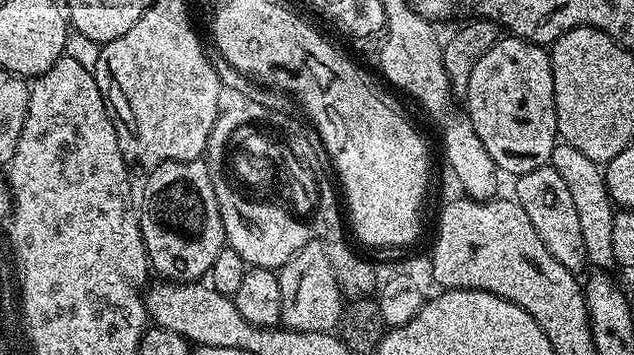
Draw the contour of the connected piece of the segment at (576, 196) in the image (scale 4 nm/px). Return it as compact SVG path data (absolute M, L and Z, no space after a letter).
M558 142L558 144L553 147L553 153L549 159L548 167L559 170L559 174L563 178L563 183L567 186L567 191L571 193L575 211L577 211L579 217L579 227L581 233L583 233L583 250L585 251L586 261L597 270L612 269L612 267L617 264L617 259L615 258L615 242L611 242L615 205L613 199L609 197L609 191L605 185L605 174L602 165L597 164L591 158L587 158L587 154L581 153L580 150L575 150L575 146Z

